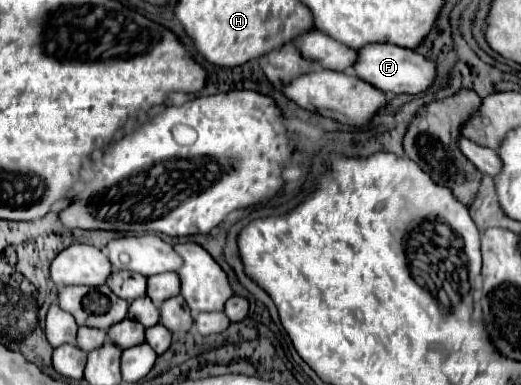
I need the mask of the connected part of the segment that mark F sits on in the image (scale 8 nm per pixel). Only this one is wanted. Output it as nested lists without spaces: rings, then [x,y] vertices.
[[[366,44],[356,50],[356,62],[352,64],[352,70],[360,80],[370,82],[382,92],[418,94],[418,92],[424,92],[432,84],[436,64],[408,48],[400,48],[394,44]]]

